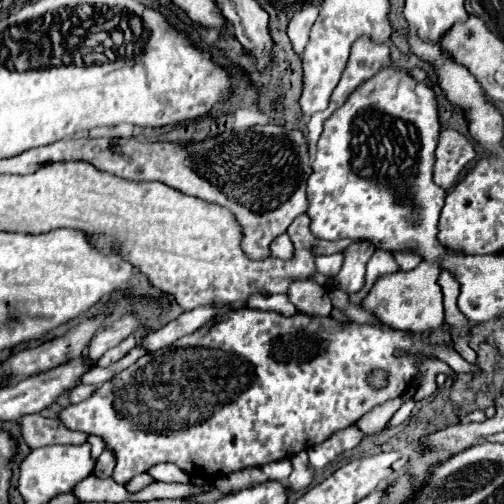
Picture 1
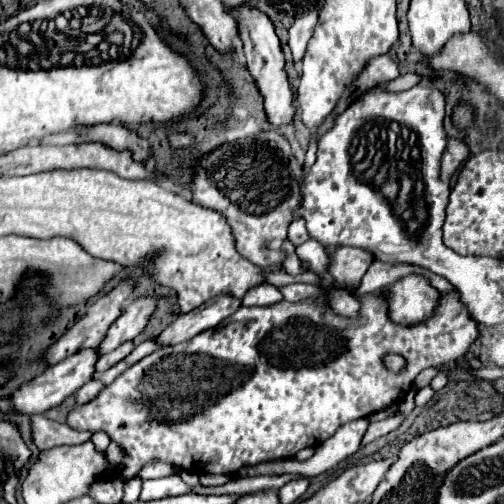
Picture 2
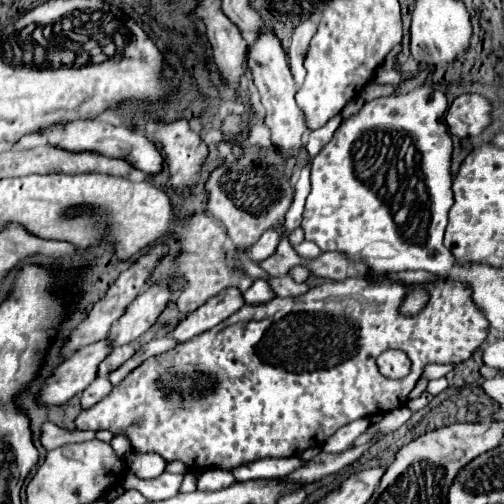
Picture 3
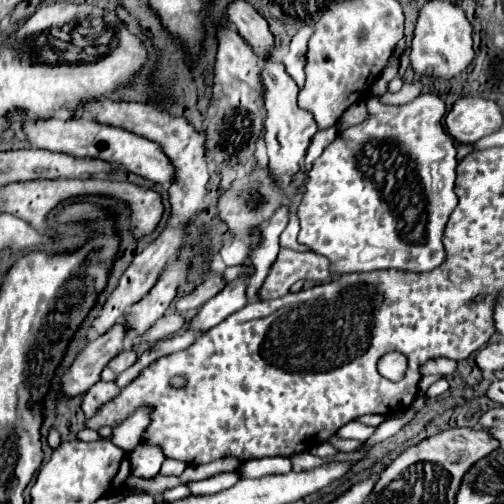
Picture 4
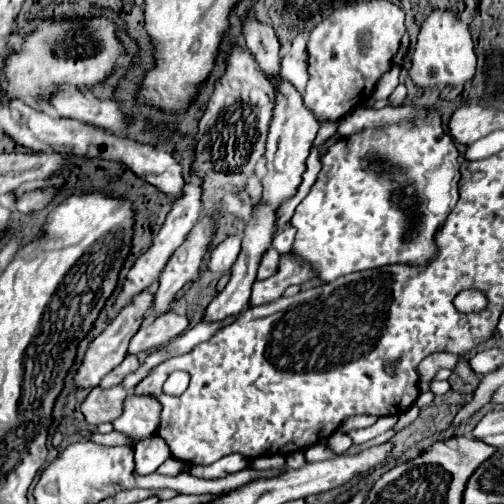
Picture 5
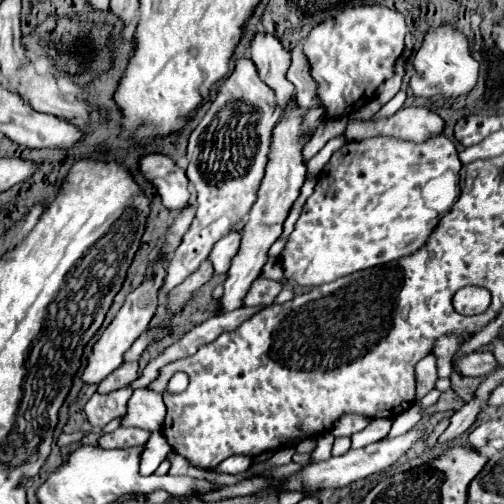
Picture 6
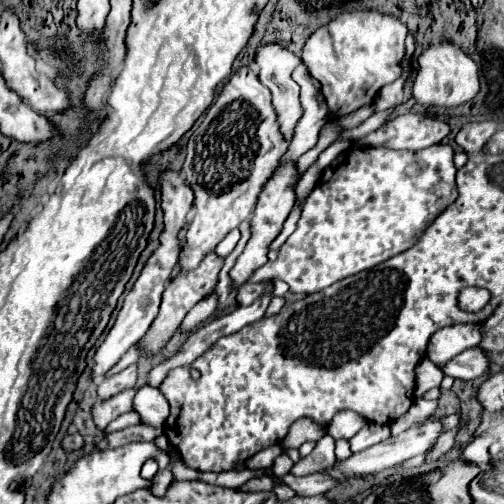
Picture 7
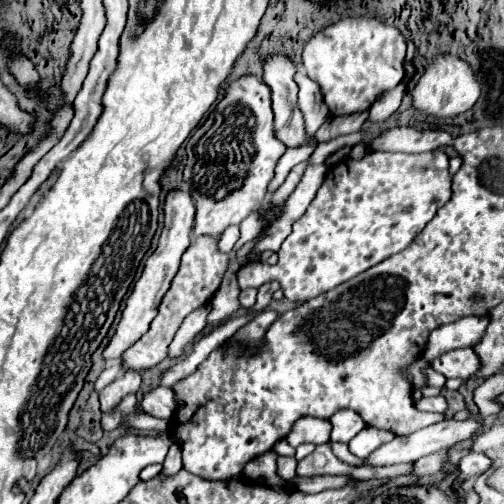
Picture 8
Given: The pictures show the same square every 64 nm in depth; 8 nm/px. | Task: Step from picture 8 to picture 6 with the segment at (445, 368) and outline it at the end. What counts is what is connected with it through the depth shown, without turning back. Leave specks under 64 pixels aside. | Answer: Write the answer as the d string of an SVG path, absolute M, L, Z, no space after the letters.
M472 352L454 364L462 376L486 376L496 370L496 366L498 362L492 352Z

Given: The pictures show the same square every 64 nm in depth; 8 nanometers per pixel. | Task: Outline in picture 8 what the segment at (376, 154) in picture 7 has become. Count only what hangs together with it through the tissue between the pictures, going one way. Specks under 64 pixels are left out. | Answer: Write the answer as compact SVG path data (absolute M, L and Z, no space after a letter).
M444 150L422 154L370 152L360 160L346 156L334 166L336 168L326 172L324 182L304 216L292 224L290 236L278 250L278 262L274 266L268 262L254 264L252 268L238 272L238 284L242 288L260 288L266 282L276 280L284 288L284 296L292 302L304 302L324 294L360 272L380 264L388 256L404 250L452 196L452 174L448 170L448 154Z

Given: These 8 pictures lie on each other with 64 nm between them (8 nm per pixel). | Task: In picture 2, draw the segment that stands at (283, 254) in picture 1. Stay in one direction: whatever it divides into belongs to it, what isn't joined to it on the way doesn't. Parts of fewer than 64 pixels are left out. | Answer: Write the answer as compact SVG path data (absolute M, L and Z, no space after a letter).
M288 238L282 242L280 248L282 248L282 252L286 254L286 258L284 258L284 262L282 262L282 264L284 264L284 270L286 270L288 274L302 274L304 270L300 268L300 258L296 256L296 248L290 244Z

